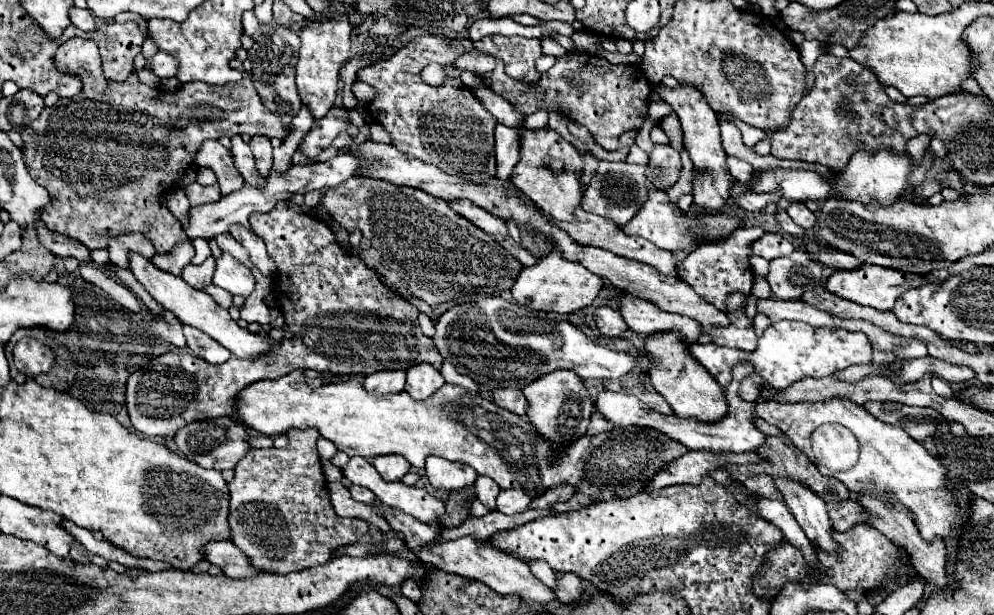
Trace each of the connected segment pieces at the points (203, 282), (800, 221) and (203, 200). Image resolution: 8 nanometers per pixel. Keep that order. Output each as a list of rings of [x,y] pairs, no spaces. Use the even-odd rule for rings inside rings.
[[[209,257],[205,263],[201,265],[187,265],[181,273],[181,277],[185,279],[185,283],[189,283],[193,289],[205,289],[211,283],[215,271],[215,259]]]
[[[791,203],[791,205],[787,207],[787,213],[789,213],[789,217],[791,217],[797,225],[801,225],[803,229],[813,229],[813,227],[815,227],[815,215],[807,209],[805,203]]]
[[[195,181],[195,183],[189,183],[189,185],[185,187],[185,195],[187,195],[191,207],[207,205],[207,203],[213,203],[213,201],[221,199],[221,193],[219,193],[219,187],[217,187],[217,185],[205,187],[205,185],[199,185],[197,181]]]

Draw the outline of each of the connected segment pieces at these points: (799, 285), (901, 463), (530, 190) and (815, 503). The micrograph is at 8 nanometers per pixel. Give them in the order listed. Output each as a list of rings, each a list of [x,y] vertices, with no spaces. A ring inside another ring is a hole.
[[[793,251],[789,257],[777,257],[769,263],[767,283],[775,297],[801,299],[801,295],[821,281],[823,267],[807,251]]]
[[[757,399],[757,417],[779,427],[793,444],[812,458],[811,434],[823,423],[841,423],[851,429],[861,447],[859,463],[845,471],[833,473],[835,479],[843,481],[853,495],[871,495],[891,505],[893,501],[905,505],[915,515],[915,525],[921,537],[929,543],[935,539],[949,539],[957,525],[957,501],[953,491],[947,487],[947,467],[933,457],[919,441],[911,439],[903,429],[887,425],[867,413],[861,405],[845,399],[817,401],[817,403],[779,403],[769,399]]]
[[[521,127],[521,143],[523,143],[521,163],[517,163],[517,167],[513,169],[513,175],[511,175],[513,185],[519,191],[523,191],[541,211],[545,211],[553,219],[575,221],[577,219],[575,209],[581,205],[583,193],[585,193],[585,187],[581,185],[583,157],[579,155],[579,151],[549,127],[539,129],[537,133],[525,131]],[[549,159],[559,159],[559,161],[565,163],[565,171],[561,171],[559,177],[551,175],[549,167],[545,167],[545,163],[549,163]]]
[[[775,481],[777,489],[783,493],[785,503],[811,543],[815,543],[823,553],[839,551],[839,543],[833,539],[833,521],[827,513],[827,505],[809,487],[793,481]]]

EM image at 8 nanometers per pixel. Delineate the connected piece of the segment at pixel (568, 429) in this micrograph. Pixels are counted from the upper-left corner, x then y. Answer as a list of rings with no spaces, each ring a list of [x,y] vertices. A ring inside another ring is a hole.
[[[557,369],[553,373],[547,373],[523,387],[523,395],[529,401],[527,417],[537,427],[537,431],[555,445],[563,447],[565,443],[571,443],[575,437],[585,435],[593,413],[593,401],[589,397],[587,387],[583,385],[583,379],[575,371]]]

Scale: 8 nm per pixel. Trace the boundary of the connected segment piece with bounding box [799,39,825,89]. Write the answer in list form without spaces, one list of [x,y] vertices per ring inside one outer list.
[[[811,39],[811,41],[803,41],[803,45],[799,47],[799,53],[801,53],[801,61],[805,63],[805,67],[809,67],[809,89],[811,89],[813,81],[815,81],[815,77],[813,77],[813,63],[817,61],[819,55],[825,53],[825,47],[823,47],[823,43]]]

